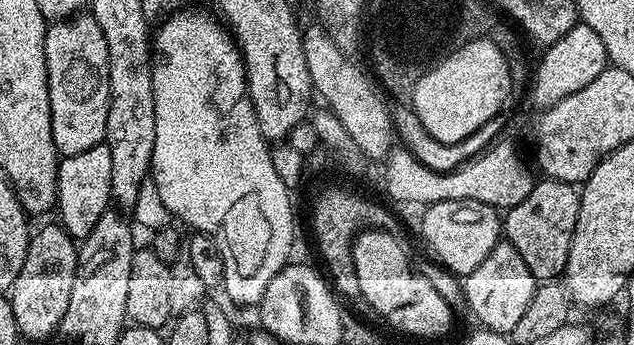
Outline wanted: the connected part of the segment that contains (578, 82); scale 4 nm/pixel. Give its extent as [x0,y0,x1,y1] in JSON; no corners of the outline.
[533,22,609,109]

